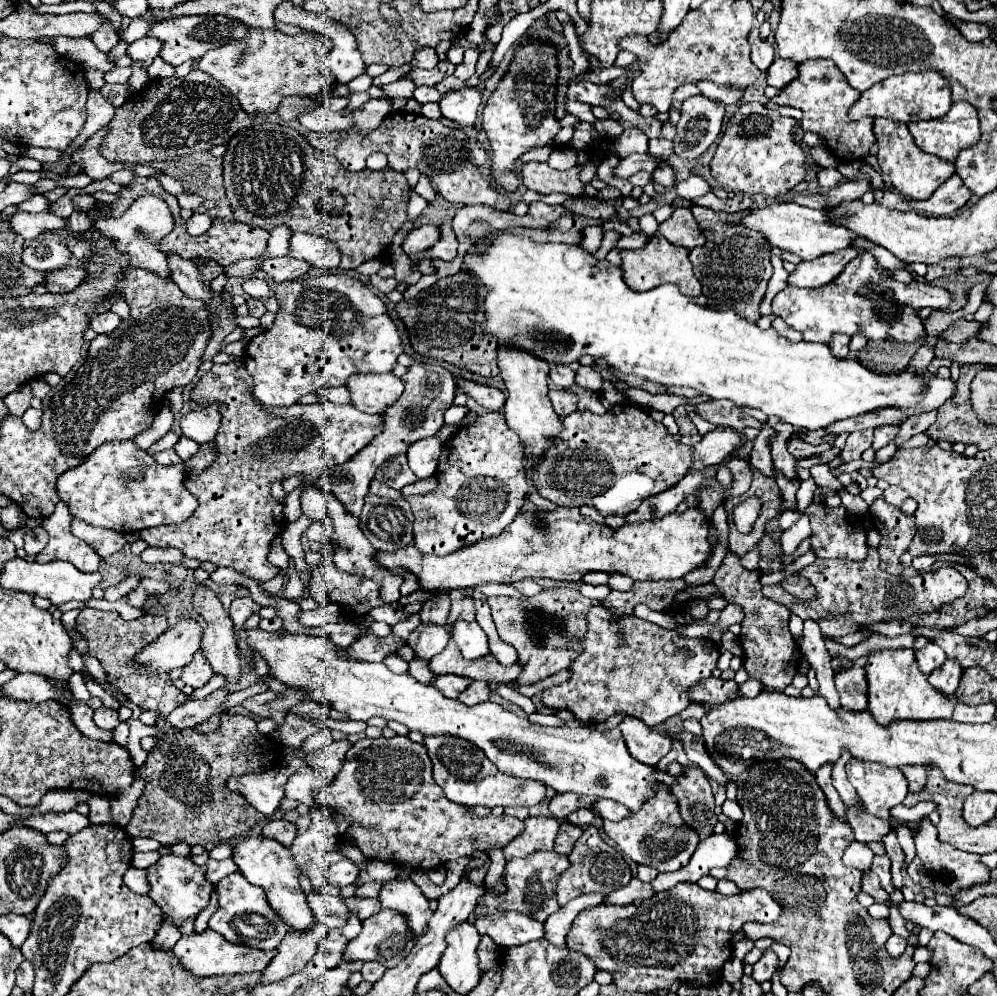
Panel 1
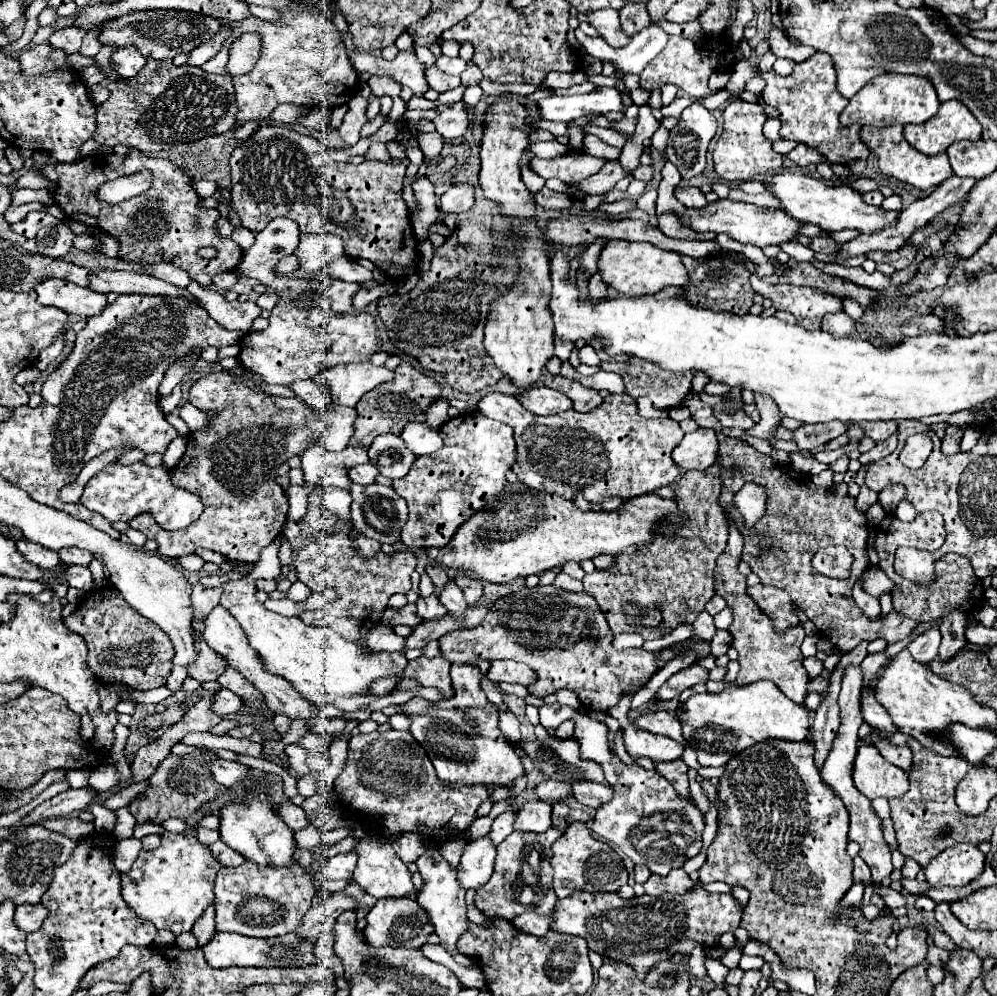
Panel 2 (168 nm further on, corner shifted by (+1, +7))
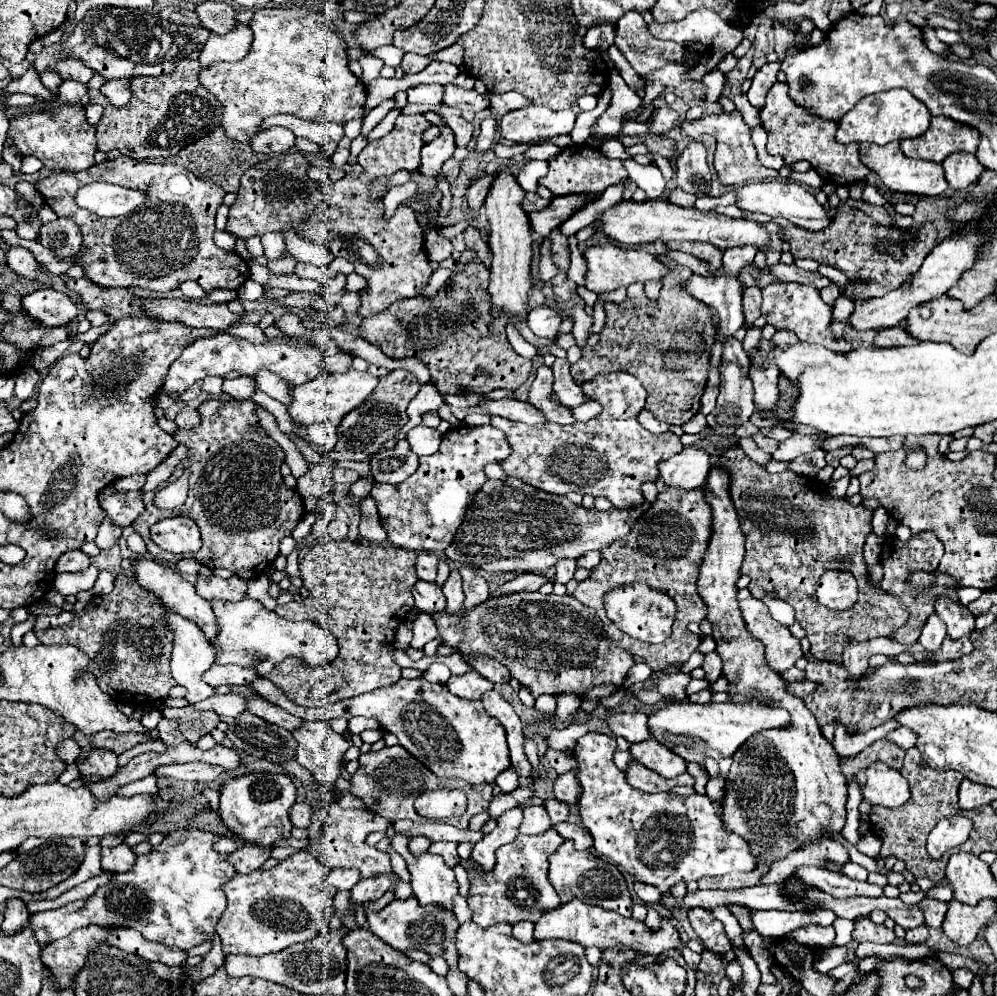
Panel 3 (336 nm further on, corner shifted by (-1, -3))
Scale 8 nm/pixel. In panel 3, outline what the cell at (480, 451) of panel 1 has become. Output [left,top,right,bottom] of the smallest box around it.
[371,424,511,552]

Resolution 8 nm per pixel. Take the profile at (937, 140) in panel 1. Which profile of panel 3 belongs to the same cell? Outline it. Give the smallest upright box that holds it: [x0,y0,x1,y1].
[901,116,979,162]

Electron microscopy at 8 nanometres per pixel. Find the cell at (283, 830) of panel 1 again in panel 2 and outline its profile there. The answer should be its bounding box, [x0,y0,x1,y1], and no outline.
[279,800,309,830]

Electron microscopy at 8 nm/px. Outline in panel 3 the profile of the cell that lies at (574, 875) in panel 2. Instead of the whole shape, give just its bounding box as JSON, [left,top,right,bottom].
[549,840,633,916]

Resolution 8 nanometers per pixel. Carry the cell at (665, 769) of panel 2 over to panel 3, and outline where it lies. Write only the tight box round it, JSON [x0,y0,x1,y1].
[627,760,695,792]

